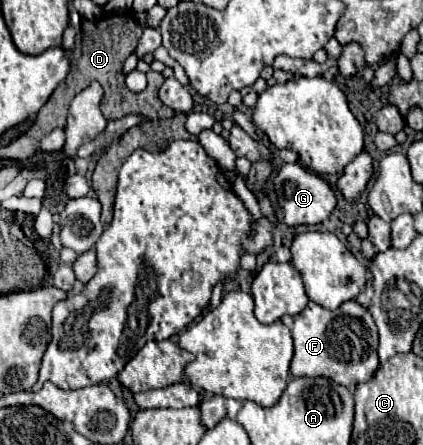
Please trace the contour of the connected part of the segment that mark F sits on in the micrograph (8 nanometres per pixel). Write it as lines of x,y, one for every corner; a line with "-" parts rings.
310,301
308,307
292,317
292,337
294,337
294,359
290,363
290,373
294,377
328,377
338,385
358,385
372,379
378,369
378,329
368,313
358,301
346,301
336,311
328,311
318,303

